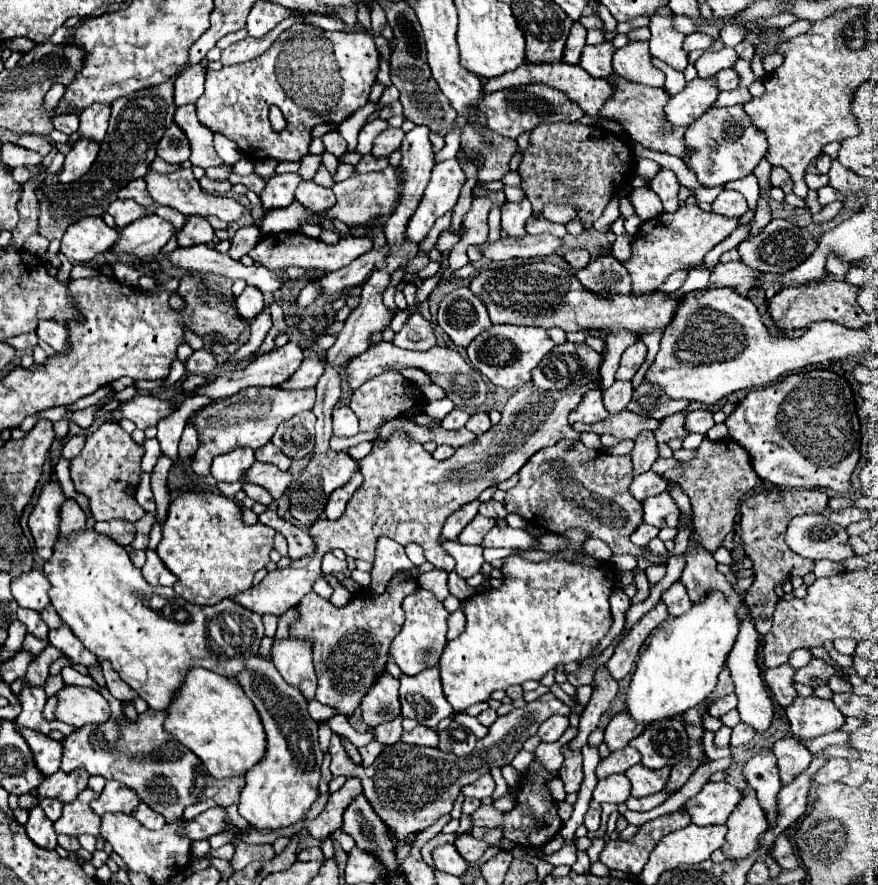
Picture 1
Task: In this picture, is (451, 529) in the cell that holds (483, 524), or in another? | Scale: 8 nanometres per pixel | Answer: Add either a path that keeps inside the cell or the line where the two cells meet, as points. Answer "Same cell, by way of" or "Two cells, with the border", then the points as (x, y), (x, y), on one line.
Two cells, with the border (458, 541), (458, 536), (462, 533), (462, 530), (464, 530), (464, 528), (479, 513)

